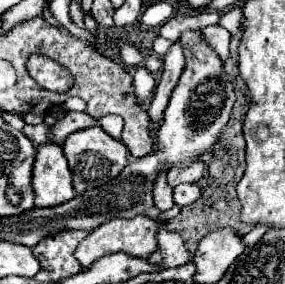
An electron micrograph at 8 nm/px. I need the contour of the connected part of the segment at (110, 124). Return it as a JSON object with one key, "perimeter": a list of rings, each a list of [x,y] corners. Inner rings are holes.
{"perimeter":[[[115,114],[103,116],[103,118],[99,120],[99,126],[101,126],[109,136],[121,138],[121,132],[123,132],[123,120],[121,120],[119,116],[115,116]]]}

